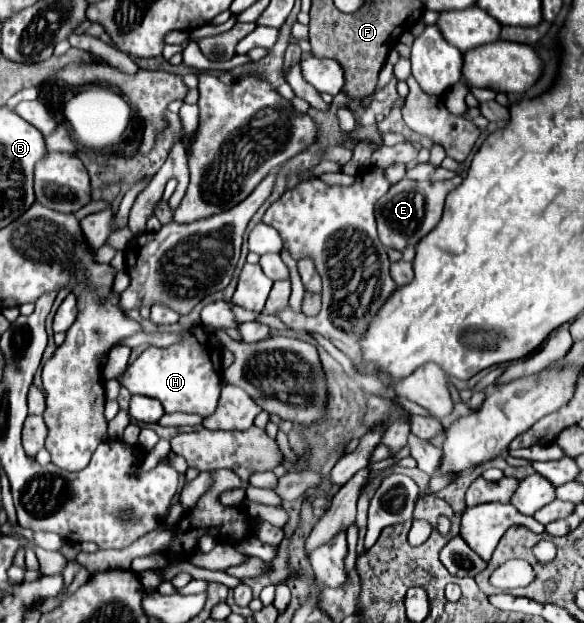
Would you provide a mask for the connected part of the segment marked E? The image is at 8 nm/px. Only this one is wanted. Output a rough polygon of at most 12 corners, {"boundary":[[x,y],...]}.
{"boundary":[[401,179],[375,211],[381,243],[417,245],[439,223],[443,183]]}

